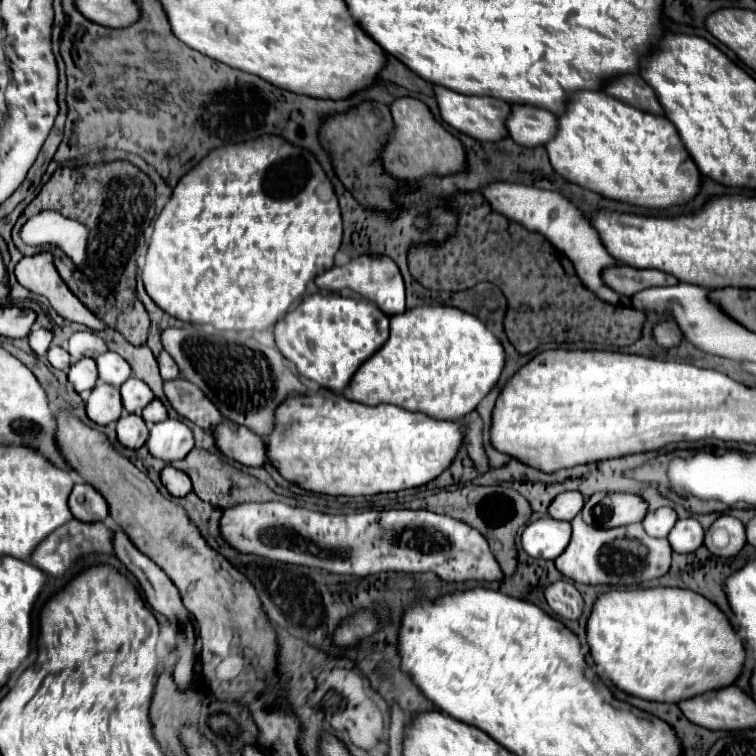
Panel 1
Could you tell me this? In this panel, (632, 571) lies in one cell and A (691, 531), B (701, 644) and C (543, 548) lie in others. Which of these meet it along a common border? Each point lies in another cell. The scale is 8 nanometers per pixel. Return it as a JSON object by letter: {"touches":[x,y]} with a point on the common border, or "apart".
{"A":{"touches":[670,545]},"B":{"touches":[631,587]},"C":{"touches":[567,544]}}

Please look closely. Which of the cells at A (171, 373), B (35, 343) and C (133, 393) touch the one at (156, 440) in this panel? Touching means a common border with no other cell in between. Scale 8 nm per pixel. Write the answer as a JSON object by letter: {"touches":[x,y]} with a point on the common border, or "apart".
{"A":"apart","B":"apart","C":"apart"}

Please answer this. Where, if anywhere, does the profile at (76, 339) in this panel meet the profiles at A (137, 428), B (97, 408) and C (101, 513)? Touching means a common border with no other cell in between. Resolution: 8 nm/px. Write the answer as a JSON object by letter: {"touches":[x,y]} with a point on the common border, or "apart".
{"A":"apart","B":"apart","C":"apart"}

